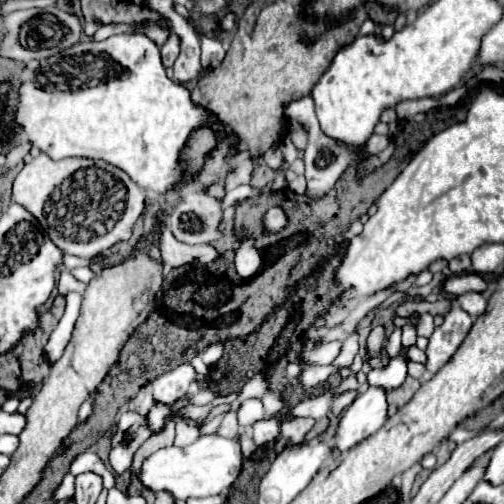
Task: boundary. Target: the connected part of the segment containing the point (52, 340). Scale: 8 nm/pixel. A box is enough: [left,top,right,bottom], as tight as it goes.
[45,292,83,364]

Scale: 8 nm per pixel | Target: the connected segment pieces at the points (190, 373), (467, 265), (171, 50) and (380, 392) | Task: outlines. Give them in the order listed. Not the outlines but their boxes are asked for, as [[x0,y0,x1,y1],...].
[[151,364,197,402],[449,254,471,274],[161,32,181,66],[335,388,387,450]]

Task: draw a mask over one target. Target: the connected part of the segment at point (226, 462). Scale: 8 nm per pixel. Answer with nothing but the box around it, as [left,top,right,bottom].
[137,434,241,498]

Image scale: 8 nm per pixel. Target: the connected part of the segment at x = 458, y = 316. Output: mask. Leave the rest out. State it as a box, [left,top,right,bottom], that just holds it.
[425,304,473,374]

